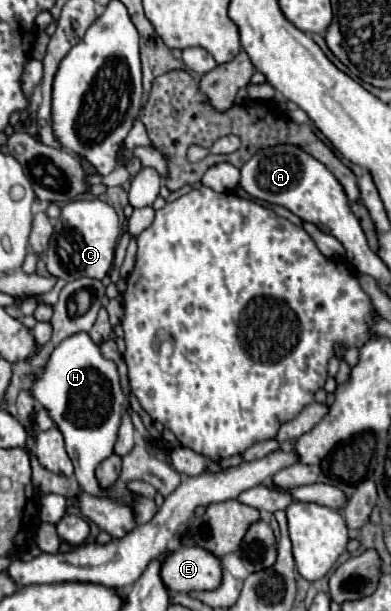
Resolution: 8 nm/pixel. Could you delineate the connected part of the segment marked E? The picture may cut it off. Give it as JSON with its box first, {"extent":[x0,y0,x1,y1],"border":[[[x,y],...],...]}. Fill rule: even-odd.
{"extent":[162,544,222,592],"border":[[[178,544],[162,566],[162,580],[170,590],[202,592],[222,582],[220,558],[194,544]]]}

